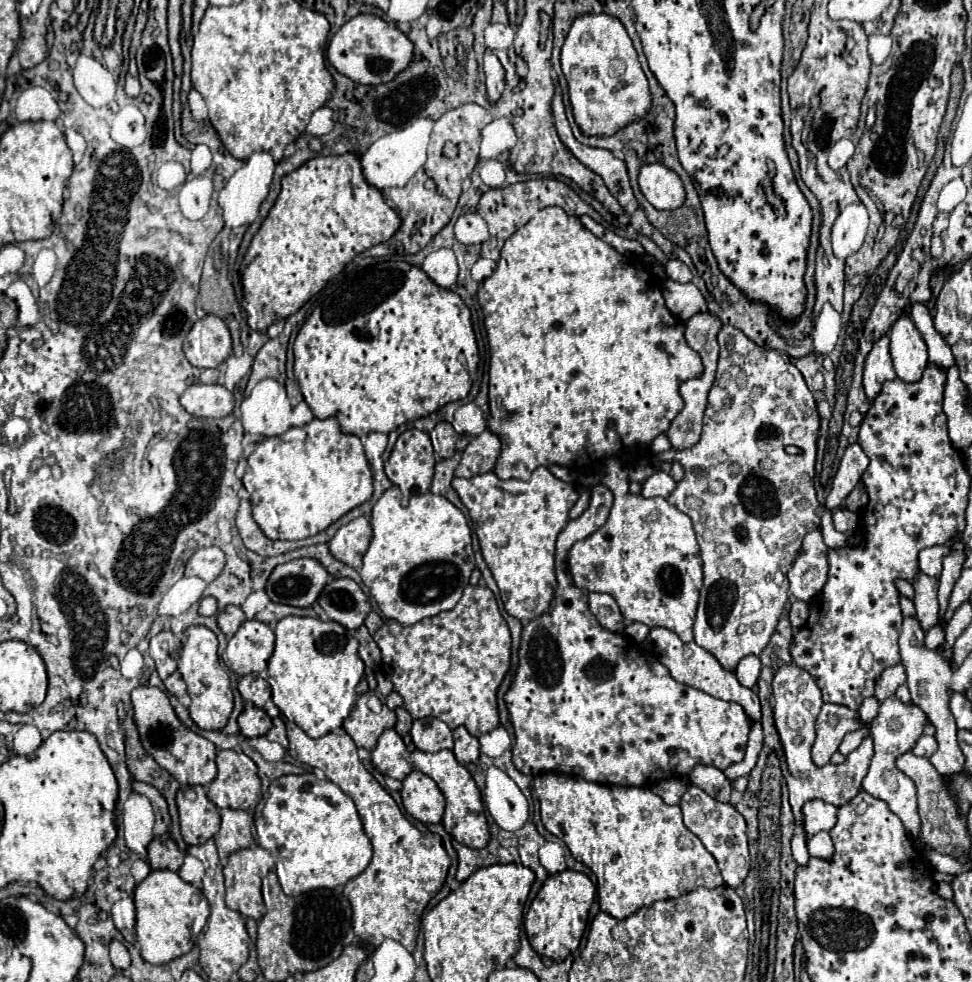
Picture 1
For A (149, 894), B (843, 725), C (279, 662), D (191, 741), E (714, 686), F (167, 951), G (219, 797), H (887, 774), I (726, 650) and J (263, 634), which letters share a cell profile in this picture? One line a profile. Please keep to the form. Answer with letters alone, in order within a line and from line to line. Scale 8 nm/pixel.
A F
B
C
D
E
G
H
I
J

